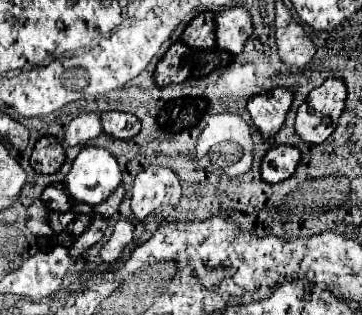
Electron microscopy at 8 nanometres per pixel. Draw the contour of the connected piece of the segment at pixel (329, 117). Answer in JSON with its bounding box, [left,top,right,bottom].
[296,79,346,145]

